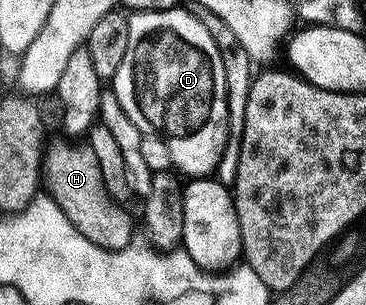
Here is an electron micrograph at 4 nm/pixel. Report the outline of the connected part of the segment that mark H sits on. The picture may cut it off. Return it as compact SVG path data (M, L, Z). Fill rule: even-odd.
M58 143L53 147L54 144L44 155L44 183L47 188L50 186L49 194L72 221L78 234L88 237L88 241L105 251L127 250L135 242L134 223L126 209L114 203L107 194L93 151L86 147L69 147L66 143Z

